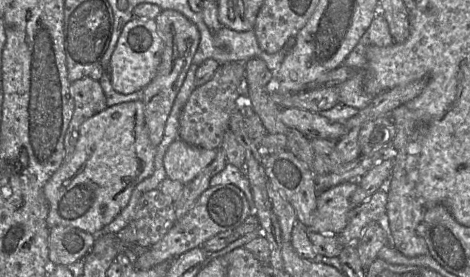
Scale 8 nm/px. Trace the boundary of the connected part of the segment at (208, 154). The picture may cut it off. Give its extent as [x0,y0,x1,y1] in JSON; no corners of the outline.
[164,138,217,185]

